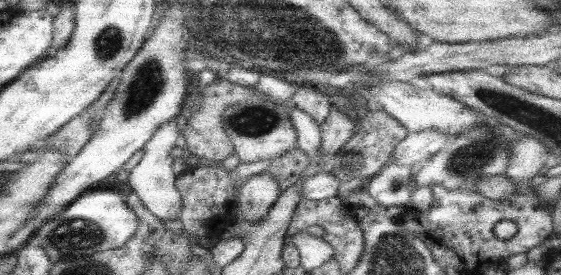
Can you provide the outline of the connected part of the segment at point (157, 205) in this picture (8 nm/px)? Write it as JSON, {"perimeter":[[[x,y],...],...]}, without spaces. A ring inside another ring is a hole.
{"perimeter":[[[175,119],[160,124],[158,130],[154,130],[152,137],[142,145],[142,157],[129,170],[127,177],[132,194],[139,198],[146,215],[154,222],[175,220],[181,210],[181,197],[175,188],[175,180],[178,176],[175,176],[172,172],[172,156],[170,155],[170,149],[174,146],[174,141],[178,136]]]}

